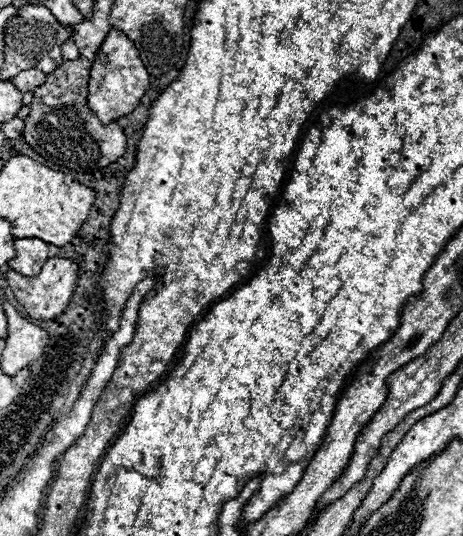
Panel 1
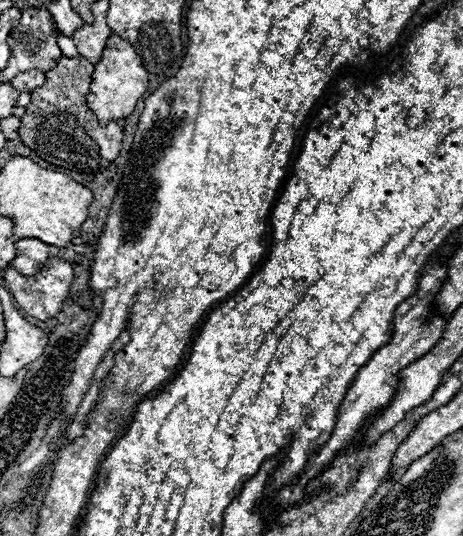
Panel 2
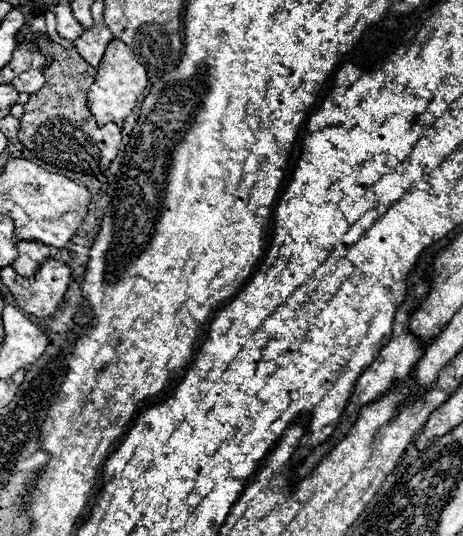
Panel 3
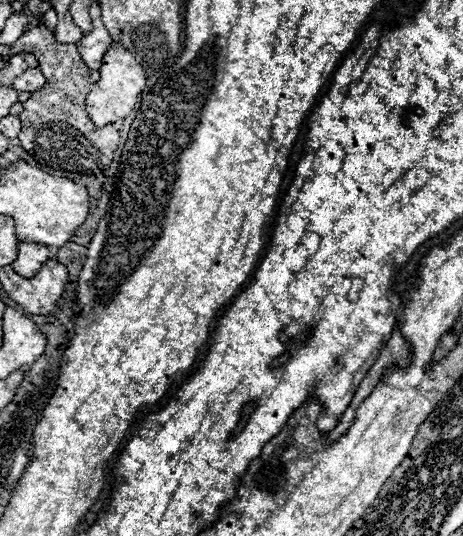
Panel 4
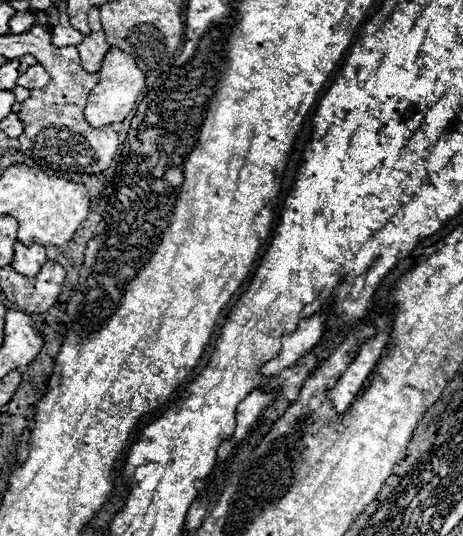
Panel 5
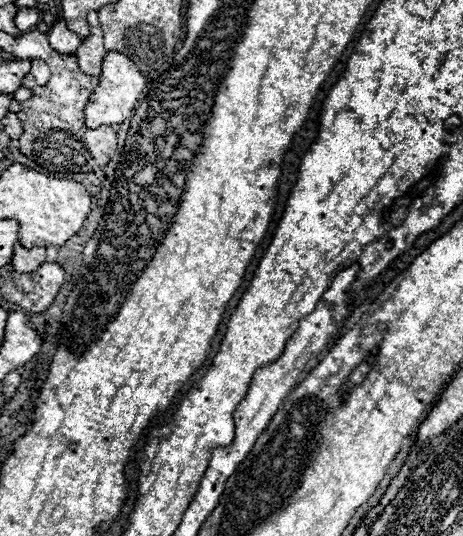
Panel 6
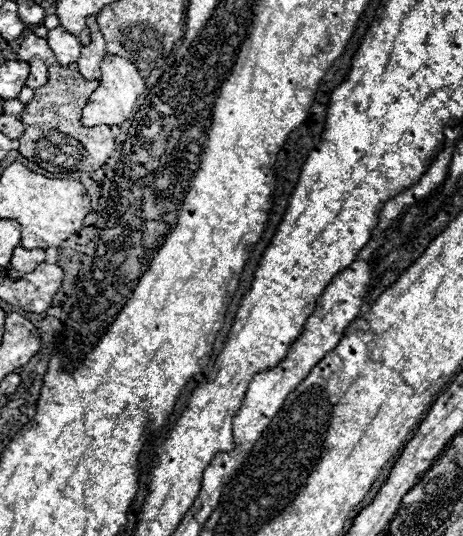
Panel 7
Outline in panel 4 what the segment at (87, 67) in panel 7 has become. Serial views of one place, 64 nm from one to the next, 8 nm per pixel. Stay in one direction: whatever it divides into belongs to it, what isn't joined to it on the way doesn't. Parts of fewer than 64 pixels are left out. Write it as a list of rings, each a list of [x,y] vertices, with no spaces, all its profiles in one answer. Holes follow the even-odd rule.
[[[94,2],[94,4],[90,6],[90,18],[92,18],[92,32],[84,34],[84,38],[82,38],[80,42],[76,42],[76,48],[78,48],[84,64],[86,64],[90,70],[100,70],[102,58],[104,58],[106,50],[110,48],[112,38],[110,38],[108,30],[106,30],[104,24],[102,24],[100,4]]]

